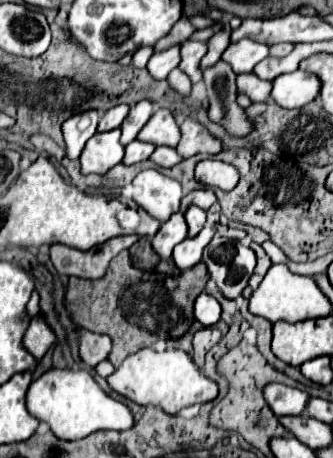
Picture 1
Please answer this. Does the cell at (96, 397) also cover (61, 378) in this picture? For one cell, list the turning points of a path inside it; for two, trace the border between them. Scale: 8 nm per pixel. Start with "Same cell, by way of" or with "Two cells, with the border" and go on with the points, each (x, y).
Same cell, by way of (75, 392)

